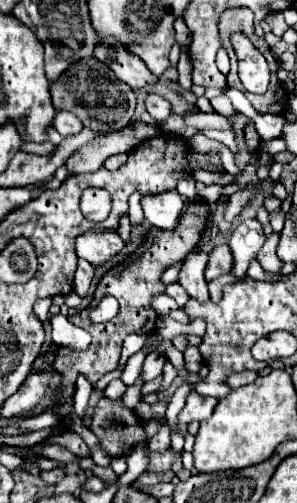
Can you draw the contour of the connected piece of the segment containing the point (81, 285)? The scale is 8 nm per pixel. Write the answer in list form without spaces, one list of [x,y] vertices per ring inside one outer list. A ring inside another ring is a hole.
[[[80,259],[78,261],[78,269],[76,269],[76,279],[74,279],[74,291],[80,297],[86,297],[88,287],[92,283],[92,277],[94,277],[94,267],[90,267],[90,263]]]

